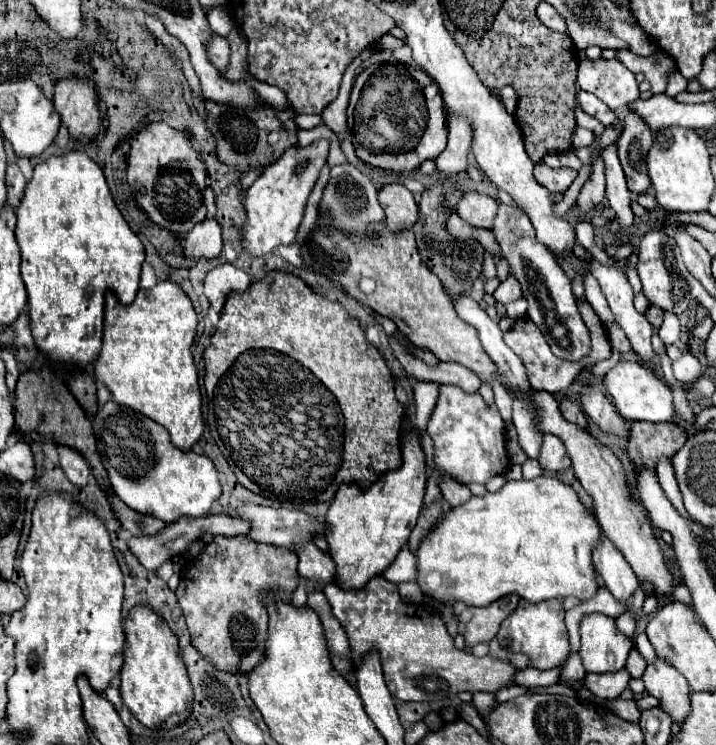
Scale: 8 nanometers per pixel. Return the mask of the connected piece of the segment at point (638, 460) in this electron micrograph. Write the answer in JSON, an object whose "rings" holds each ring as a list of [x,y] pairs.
{"rings":[[[634,423],[630,441],[622,447],[634,469],[656,469],[660,457],[672,461],[676,451],[686,443],[688,435],[676,423]]]}

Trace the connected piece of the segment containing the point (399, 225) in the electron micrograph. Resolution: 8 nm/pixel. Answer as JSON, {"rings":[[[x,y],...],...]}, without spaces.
{"rings":[[[388,185],[380,189],[378,201],[386,213],[386,227],[390,231],[410,229],[418,221],[418,205],[404,185]]]}

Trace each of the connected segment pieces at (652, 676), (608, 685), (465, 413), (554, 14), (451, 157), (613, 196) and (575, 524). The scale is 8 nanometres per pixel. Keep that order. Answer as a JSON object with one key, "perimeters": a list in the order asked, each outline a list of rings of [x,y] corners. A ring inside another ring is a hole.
{"perimeters":[[[[656,659],[652,665],[648,665],[642,679],[646,691],[660,701],[658,707],[662,707],[662,711],[668,713],[676,725],[682,725],[692,711],[690,687],[686,679],[662,659]]],[[[622,669],[618,673],[604,673],[604,675],[590,673],[590,675],[586,675],[584,685],[598,697],[614,699],[628,687],[628,681],[630,681],[630,673],[626,669]]],[[[438,385],[438,401],[436,407],[430,415],[428,421],[428,433],[434,439],[434,463],[436,465],[434,473],[427,480],[426,497],[424,497],[424,505],[430,505],[438,495],[437,479],[440,473],[448,473],[454,479],[460,479],[464,483],[486,483],[490,477],[494,475],[504,475],[510,469],[510,461],[506,455],[506,439],[504,439],[504,421],[496,409],[496,405],[486,403],[480,393],[466,393],[464,389],[460,389],[458,385]]],[[[542,1],[542,3],[538,5],[538,19],[540,19],[548,29],[552,29],[552,31],[560,31],[560,33],[566,33],[567,31],[564,17],[560,17],[558,11],[556,11],[550,3],[546,3],[546,1]]],[[[448,117],[448,145],[436,157],[436,167],[446,177],[458,175],[466,169],[466,155],[470,151],[470,125],[462,117]]],[[[610,145],[602,151],[602,161],[604,161],[604,173],[606,173],[608,203],[616,213],[618,231],[626,233],[626,229],[634,221],[634,213],[630,211],[630,191],[626,187],[626,179],[624,179],[624,171],[616,153],[616,145]]],[[[536,477],[532,481],[508,481],[500,491],[496,493],[486,493],[482,497],[470,497],[464,505],[458,505],[446,513],[440,515],[440,519],[436,521],[436,525],[422,537],[418,551],[416,551],[416,575],[418,575],[418,585],[422,589],[422,593],[434,597],[436,601],[444,601],[444,603],[454,603],[454,601],[462,601],[466,605],[476,605],[476,607],[484,607],[494,603],[496,599],[510,595],[510,593],[518,593],[522,599],[530,601],[530,603],[538,603],[538,601],[546,601],[546,599],[554,599],[554,597],[578,597],[578,599],[590,599],[596,595],[598,585],[596,585],[596,573],[592,567],[592,545],[596,545],[600,537],[600,527],[594,519],[594,515],[580,503],[576,491],[562,483],[556,477]]]]}

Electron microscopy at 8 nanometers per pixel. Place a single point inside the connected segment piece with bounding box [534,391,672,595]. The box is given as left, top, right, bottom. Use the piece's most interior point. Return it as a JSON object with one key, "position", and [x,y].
{"position":[598,470]}

